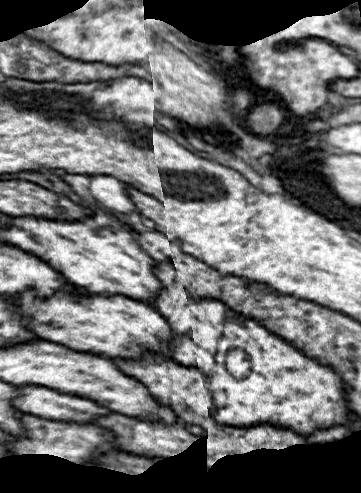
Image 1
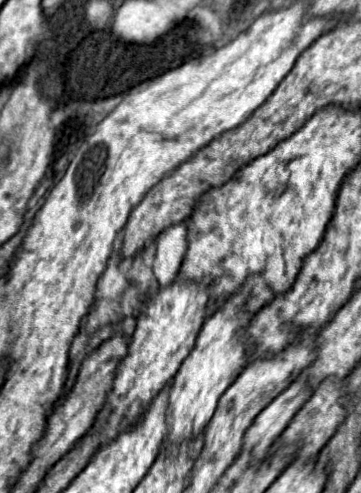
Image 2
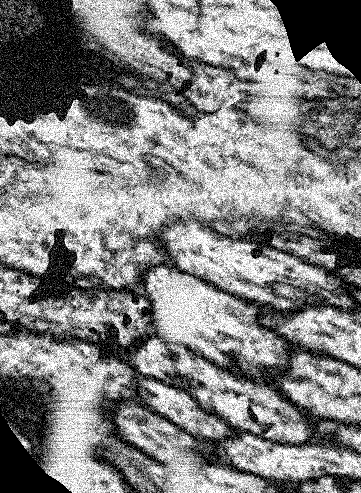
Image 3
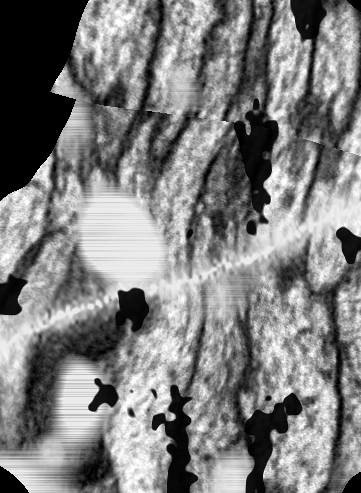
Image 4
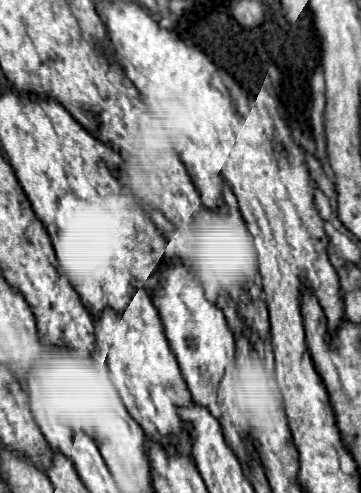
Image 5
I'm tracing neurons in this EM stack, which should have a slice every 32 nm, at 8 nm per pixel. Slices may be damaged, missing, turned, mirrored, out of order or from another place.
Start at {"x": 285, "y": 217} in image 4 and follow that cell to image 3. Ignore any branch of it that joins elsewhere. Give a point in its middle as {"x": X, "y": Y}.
{"x": 246, "y": 268}

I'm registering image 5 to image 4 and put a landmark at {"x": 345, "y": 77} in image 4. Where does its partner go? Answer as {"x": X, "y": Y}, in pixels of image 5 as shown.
{"x": 167, "y": 485}

